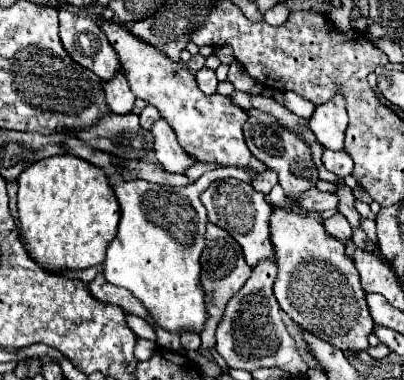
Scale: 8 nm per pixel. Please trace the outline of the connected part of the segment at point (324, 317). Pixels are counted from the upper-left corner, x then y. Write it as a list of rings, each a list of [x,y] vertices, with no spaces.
[[[311,188],[297,206],[309,214],[275,208],[271,216],[271,242],[279,264],[279,274],[273,286],[277,302],[281,310],[293,318],[293,322],[331,346],[347,354],[369,350],[367,336],[371,334],[375,322],[369,316],[355,264],[345,256],[345,246],[323,230],[323,218],[315,216],[336,209],[338,198],[331,192]]]

